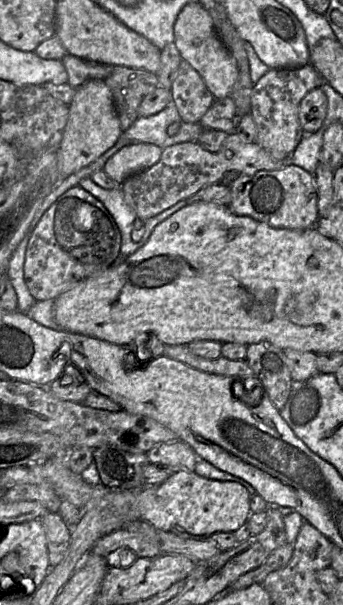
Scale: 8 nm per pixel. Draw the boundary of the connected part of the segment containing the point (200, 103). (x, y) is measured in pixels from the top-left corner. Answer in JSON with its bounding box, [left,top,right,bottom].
[167,59,215,136]

